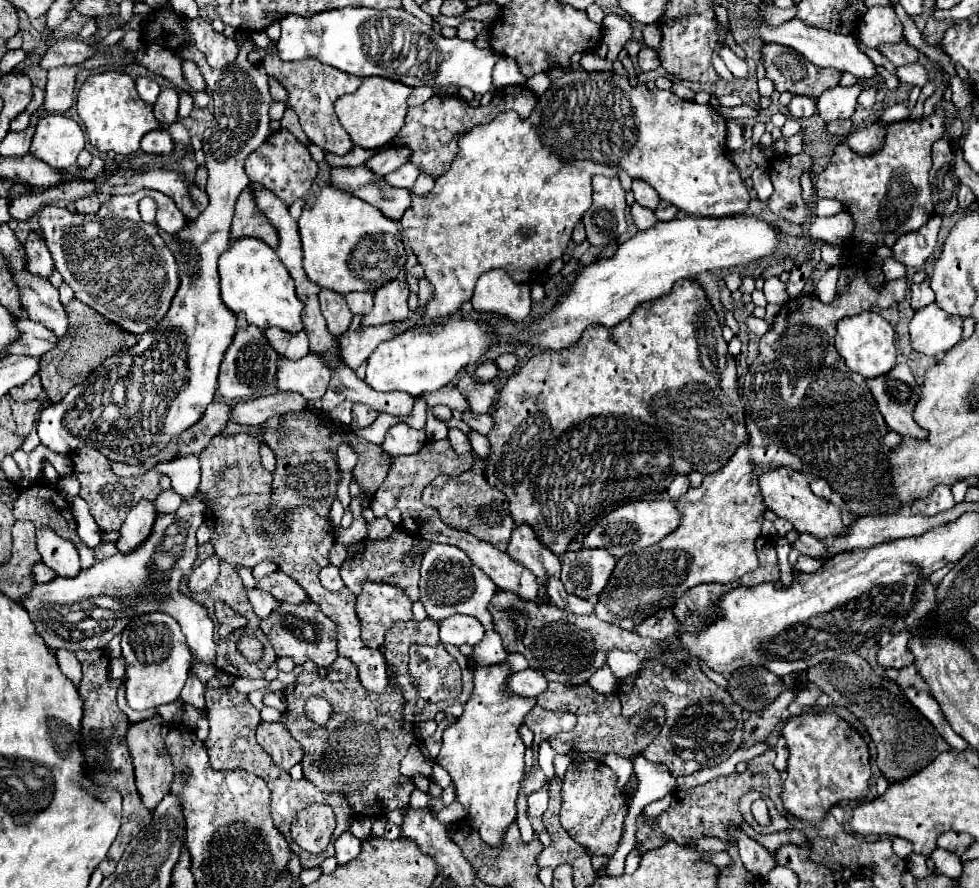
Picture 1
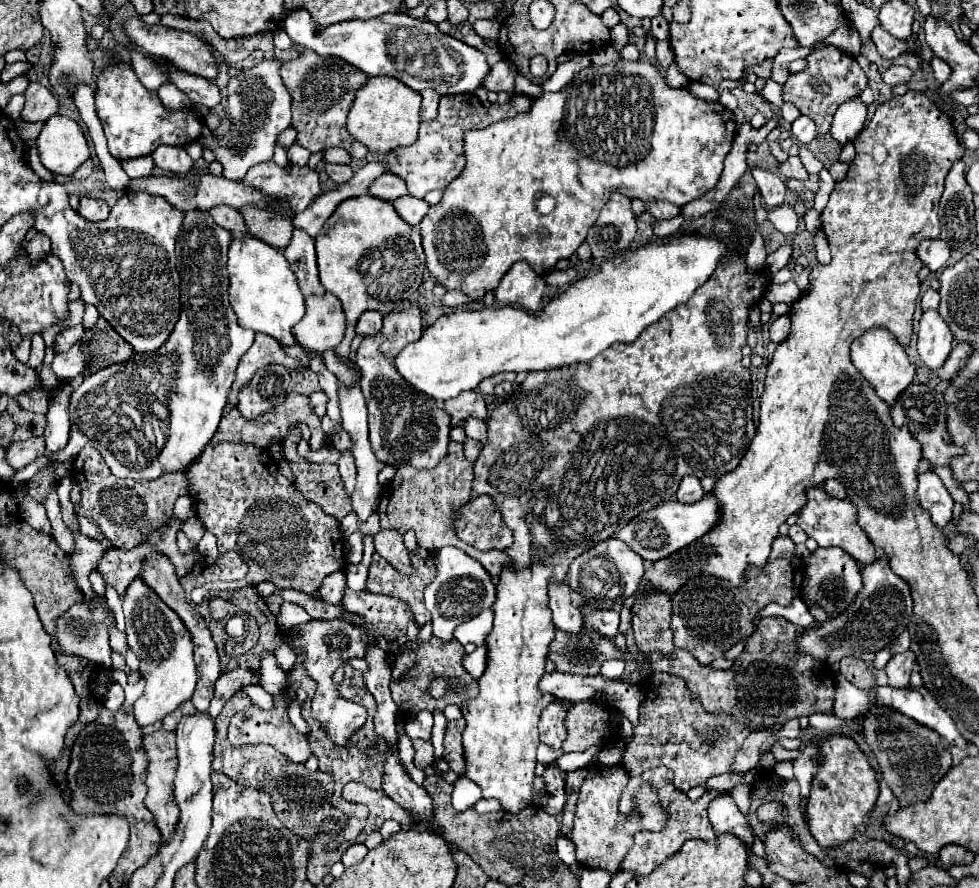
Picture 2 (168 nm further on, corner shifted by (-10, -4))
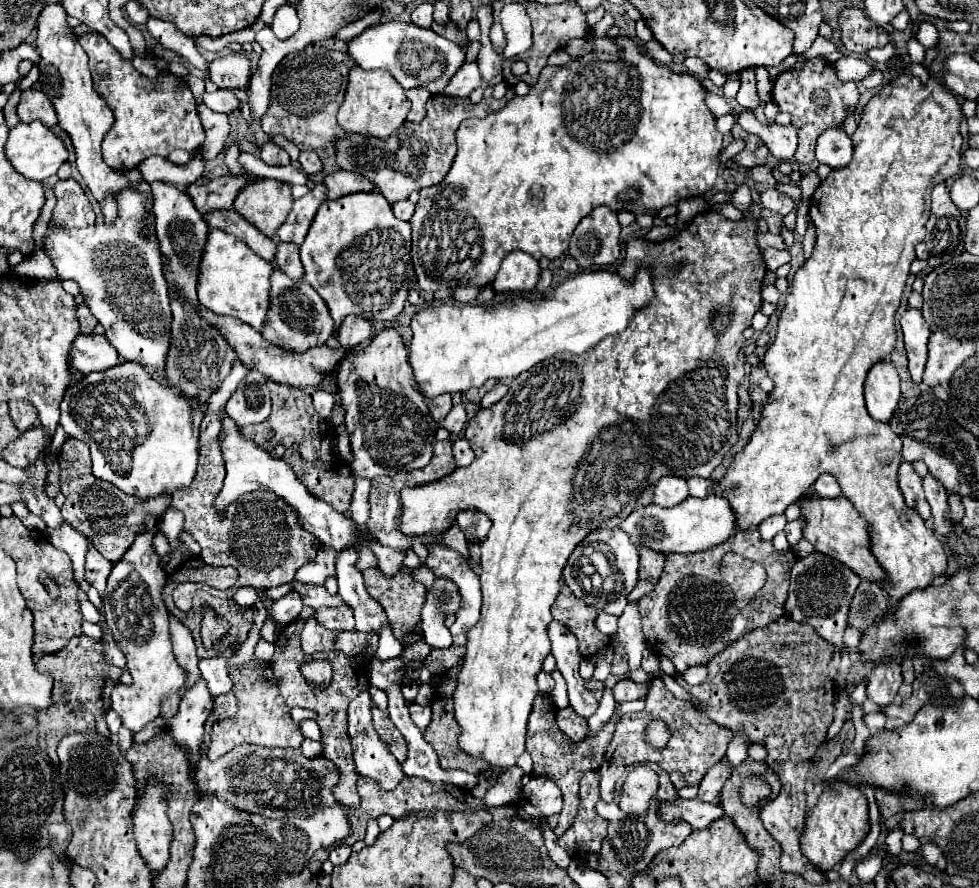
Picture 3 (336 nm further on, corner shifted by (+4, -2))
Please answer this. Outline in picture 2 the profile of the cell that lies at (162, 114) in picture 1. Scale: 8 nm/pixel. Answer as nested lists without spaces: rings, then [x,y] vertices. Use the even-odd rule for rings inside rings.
[[[163,84],[157,90],[157,94],[167,110],[189,110],[191,108],[189,96],[185,92],[181,92],[179,88],[175,88],[173,84]]]

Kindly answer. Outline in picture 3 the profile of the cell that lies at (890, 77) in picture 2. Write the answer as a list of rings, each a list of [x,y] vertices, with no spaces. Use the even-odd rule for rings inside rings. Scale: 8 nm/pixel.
[[[841,56],[833,64],[833,68],[841,82],[861,82],[873,70],[873,66],[867,60],[861,60],[857,56]]]

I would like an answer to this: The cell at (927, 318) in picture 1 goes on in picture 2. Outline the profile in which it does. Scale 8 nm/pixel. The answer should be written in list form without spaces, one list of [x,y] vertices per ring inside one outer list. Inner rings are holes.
[[[925,310],[917,334],[917,350],[921,360],[931,370],[941,368],[949,352],[953,350],[953,342],[955,342],[955,334],[941,318],[941,314],[937,310]]]

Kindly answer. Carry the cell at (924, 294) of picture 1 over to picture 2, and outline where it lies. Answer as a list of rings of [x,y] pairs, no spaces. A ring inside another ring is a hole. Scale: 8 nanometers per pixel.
[[[927,288],[925,294],[921,296],[921,308],[923,310],[929,310],[929,308],[937,310],[939,308],[939,292],[933,288]]]

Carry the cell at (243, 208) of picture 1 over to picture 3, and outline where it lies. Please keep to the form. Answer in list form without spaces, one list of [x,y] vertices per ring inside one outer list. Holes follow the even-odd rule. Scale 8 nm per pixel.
[[[267,178],[249,182],[235,200],[235,210],[265,236],[275,234],[291,208],[291,184]]]

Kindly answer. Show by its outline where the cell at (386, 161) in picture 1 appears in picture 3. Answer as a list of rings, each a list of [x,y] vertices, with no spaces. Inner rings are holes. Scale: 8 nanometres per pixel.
[[[319,182],[311,192],[307,192],[303,198],[295,200],[293,210],[289,212],[287,220],[277,228],[275,238],[281,242],[295,242],[301,244],[305,240],[305,234],[315,218],[317,208],[325,202],[325,186]]]

